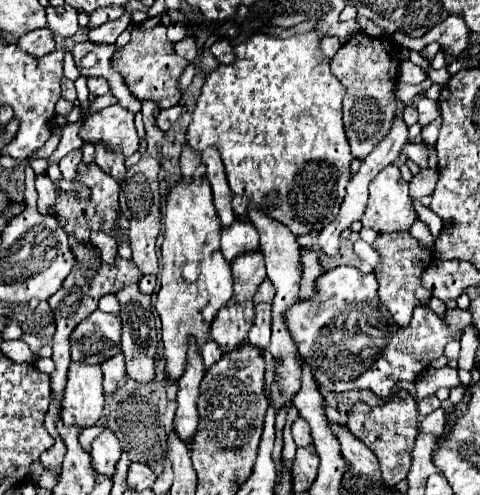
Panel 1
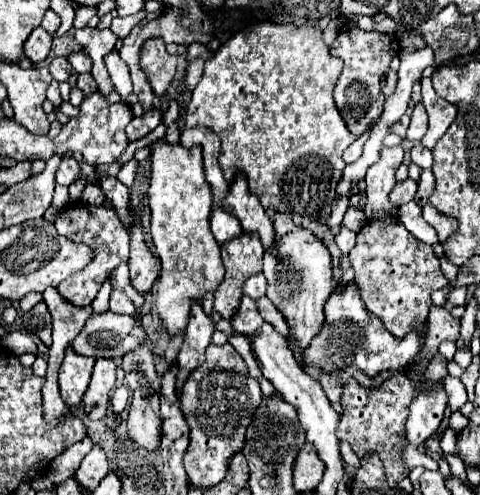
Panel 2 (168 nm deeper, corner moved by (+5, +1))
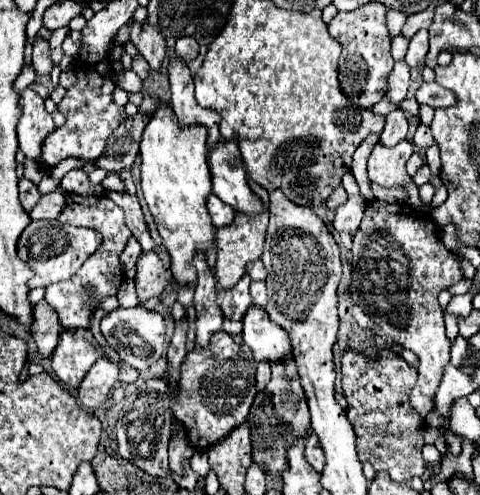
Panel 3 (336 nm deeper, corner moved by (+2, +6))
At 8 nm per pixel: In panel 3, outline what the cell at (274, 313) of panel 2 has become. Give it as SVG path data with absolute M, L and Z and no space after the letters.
M252 281L250 283L250 295L254 305L266 305L266 283L264 281Z

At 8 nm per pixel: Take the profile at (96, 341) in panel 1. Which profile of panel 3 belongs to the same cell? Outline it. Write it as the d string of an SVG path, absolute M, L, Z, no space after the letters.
M140 305L136 307L118 307L114 311L110 311L104 319L102 319L102 335L106 337L108 345L120 353L120 359L130 363L136 371L146 371L150 369L164 351L164 335L166 335L166 321L160 313L156 311L148 311Z

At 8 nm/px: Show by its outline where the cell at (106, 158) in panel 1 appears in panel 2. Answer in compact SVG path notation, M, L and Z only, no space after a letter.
M103 176L101 178L101 190L103 194L113 202L115 212L119 214L119 218L123 220L123 224L129 228L131 226L131 218L127 218L127 202L129 202L129 188L119 182L115 176Z

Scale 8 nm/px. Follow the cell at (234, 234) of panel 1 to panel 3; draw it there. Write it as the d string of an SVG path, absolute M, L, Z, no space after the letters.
M214 193L206 199L206 207L212 215L212 223L216 227L222 227L222 225L228 225L232 219L234 219L234 209L230 205L224 205Z

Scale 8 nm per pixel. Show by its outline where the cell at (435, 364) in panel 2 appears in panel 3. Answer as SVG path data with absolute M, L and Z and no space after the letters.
M370 201L364 219L354 233L354 243L352 243L352 299L354 303L378 325L378 329L388 335L394 343L398 343L404 349L410 349L418 355L420 365L418 365L418 381L416 387L410 393L410 403L422 417L426 417L434 409L432 397L436 395L436 389L442 379L444 365L450 361L450 339L446 337L444 329L444 317L442 309L438 305L438 295L458 283L464 275L460 269L460 261L454 253L450 253L442 239L440 239L440 229L434 223L432 217L418 217L424 213L418 213L416 209L408 207L406 203L386 203L386 201Z

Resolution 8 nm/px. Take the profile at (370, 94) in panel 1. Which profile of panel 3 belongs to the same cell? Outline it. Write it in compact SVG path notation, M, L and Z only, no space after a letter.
M370 1L354 11L338 11L328 23L330 35L342 43L342 53L338 59L340 87L354 105L364 109L370 109L384 97L388 89L388 75L394 65L390 55L390 35L386 29L386 11L386 5Z

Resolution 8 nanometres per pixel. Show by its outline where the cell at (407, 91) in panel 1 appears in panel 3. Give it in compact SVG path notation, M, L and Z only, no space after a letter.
M420 29L412 39L410 39L410 47L408 47L408 53L406 53L406 63L410 67L416 67L424 61L428 53L428 31L426 29Z

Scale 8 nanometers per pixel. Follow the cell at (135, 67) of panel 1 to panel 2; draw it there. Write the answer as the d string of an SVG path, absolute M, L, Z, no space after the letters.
M151 38L141 48L139 66L145 72L155 96L163 98L167 86L171 84L171 80L175 76L177 56L171 56L165 50L165 42L161 38Z

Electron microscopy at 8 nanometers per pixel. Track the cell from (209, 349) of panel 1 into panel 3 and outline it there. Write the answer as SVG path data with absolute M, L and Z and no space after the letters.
M244 273L242 279L234 287L218 289L218 305L224 317L234 319L234 321L240 321L244 317L246 309L252 305L248 285L250 285L250 277Z

